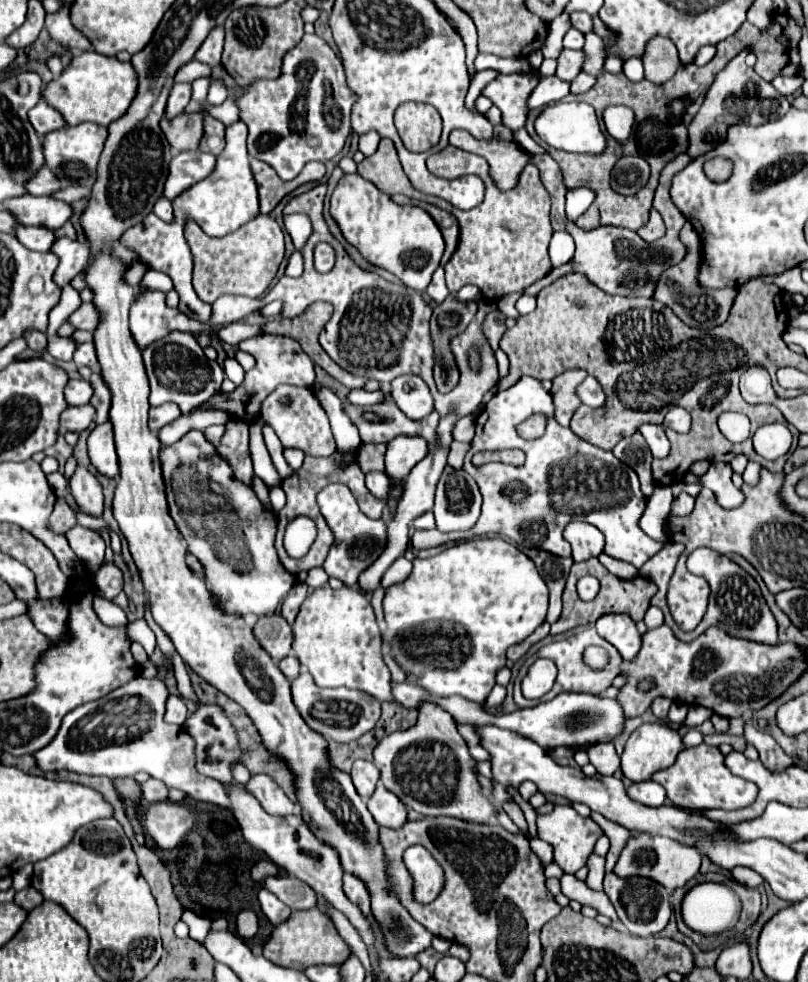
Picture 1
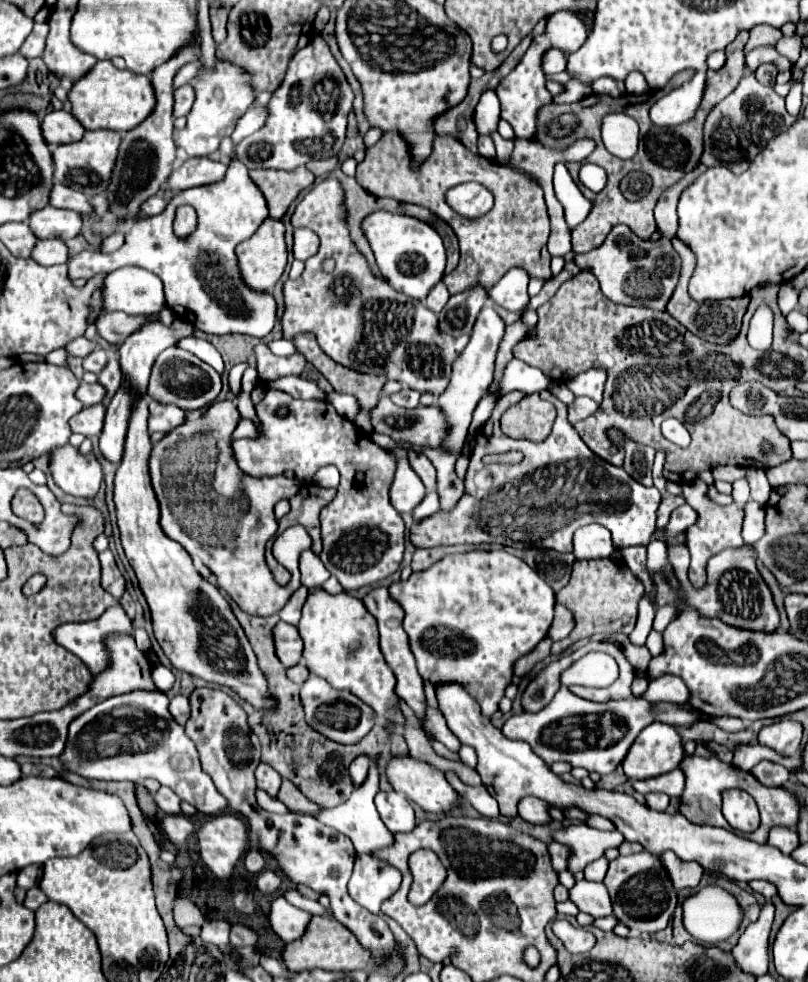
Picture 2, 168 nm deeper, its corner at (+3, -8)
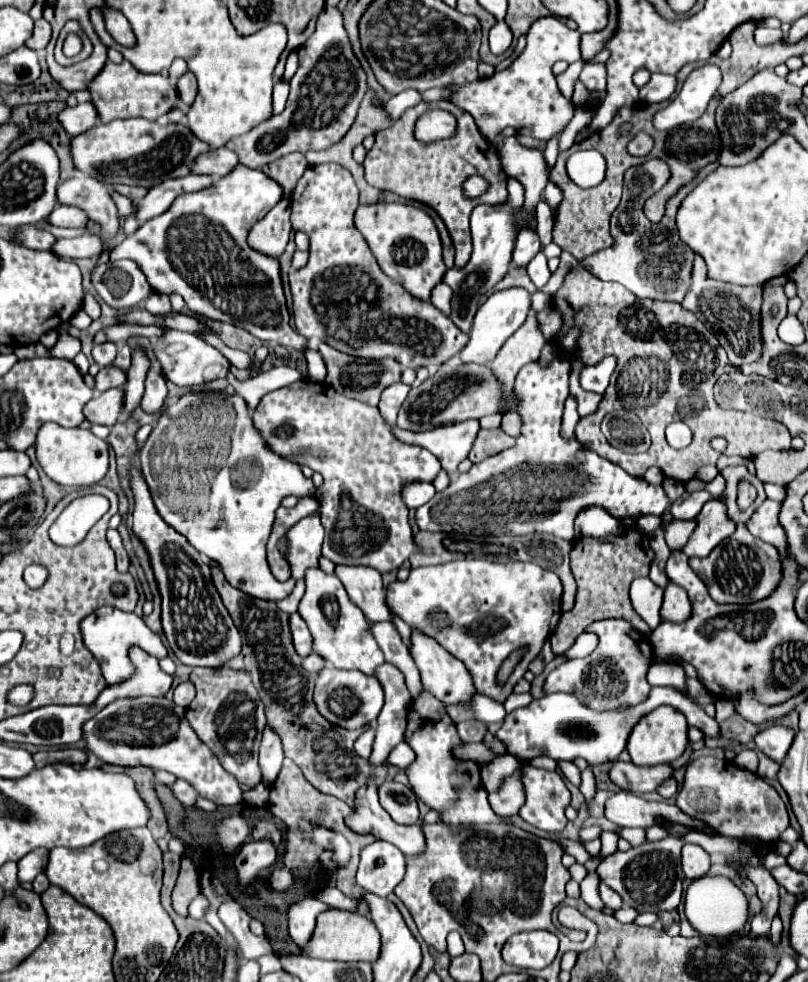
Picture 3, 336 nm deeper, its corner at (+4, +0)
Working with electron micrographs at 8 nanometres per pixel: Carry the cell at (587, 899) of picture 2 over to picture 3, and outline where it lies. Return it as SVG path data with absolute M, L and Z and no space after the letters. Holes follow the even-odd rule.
M603 882L599 884L599 892L601 892L601 900L605 902L605 906L607 906L607 908L611 908L611 910L619 910L619 908L623 906L621 896L619 896L617 892L613 892L611 888L607 888Z

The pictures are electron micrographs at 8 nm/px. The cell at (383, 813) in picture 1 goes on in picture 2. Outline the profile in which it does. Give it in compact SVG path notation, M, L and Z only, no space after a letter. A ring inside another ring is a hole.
M378 792L376 794L376 808L378 814L384 822L384 826L396 834L396 832L410 832L416 822L414 822L414 810L410 806L410 802L400 796L398 792Z

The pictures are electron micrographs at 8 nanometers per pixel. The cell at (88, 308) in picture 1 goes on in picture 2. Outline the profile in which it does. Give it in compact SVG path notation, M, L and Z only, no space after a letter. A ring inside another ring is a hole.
M104 312L96 320L98 336L110 344L122 344L128 332L134 332L140 324L148 320L156 320L158 316L128 316L124 312Z

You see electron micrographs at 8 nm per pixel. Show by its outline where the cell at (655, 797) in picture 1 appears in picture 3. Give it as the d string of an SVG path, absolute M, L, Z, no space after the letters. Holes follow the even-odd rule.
M671 776L671 778L667 778L659 788L657 788L657 792L663 796L663 798L667 798L667 800L671 800L675 794L677 794L677 780Z

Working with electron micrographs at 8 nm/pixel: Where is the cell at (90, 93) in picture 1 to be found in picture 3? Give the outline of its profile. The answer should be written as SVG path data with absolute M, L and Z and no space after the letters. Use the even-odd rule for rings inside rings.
M123 60L121 64L107 62L103 72L91 82L91 98L95 108L99 110L99 120L103 124L117 120L117 118L147 118L157 120L159 116L167 114L171 108L175 108L175 102L179 98L175 86L171 86L171 80L161 74L143 74L133 68L131 62Z

